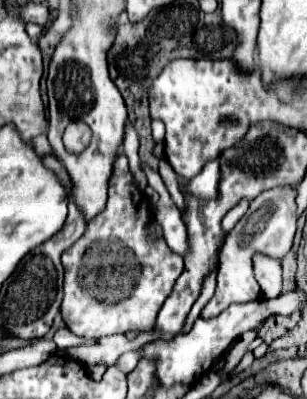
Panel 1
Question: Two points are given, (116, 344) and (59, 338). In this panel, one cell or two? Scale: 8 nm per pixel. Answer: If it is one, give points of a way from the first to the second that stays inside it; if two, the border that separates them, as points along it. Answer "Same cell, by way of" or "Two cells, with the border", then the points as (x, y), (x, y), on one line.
Two cells, with the border (65, 353), (68, 349), (79, 347), (80, 345), (96, 344), (99, 340)

